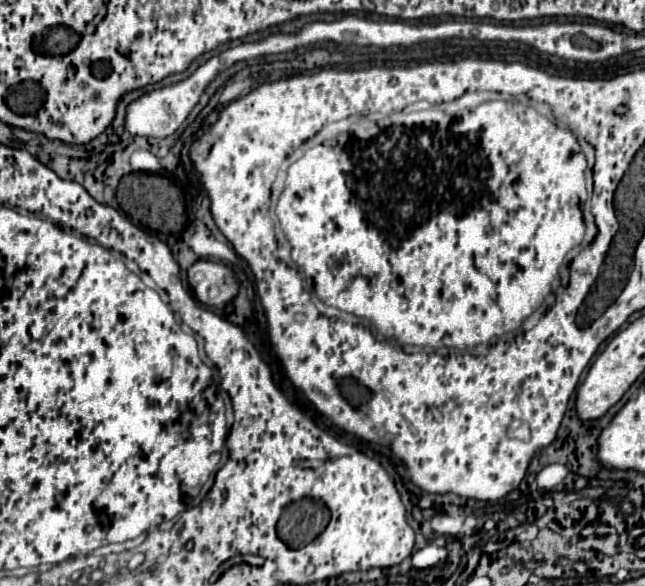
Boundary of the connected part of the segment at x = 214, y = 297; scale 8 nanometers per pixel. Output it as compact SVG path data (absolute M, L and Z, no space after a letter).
M196 260L188 268L186 280L188 286L194 290L194 297L206 306L218 306L230 302L238 292L234 272L220 262Z

